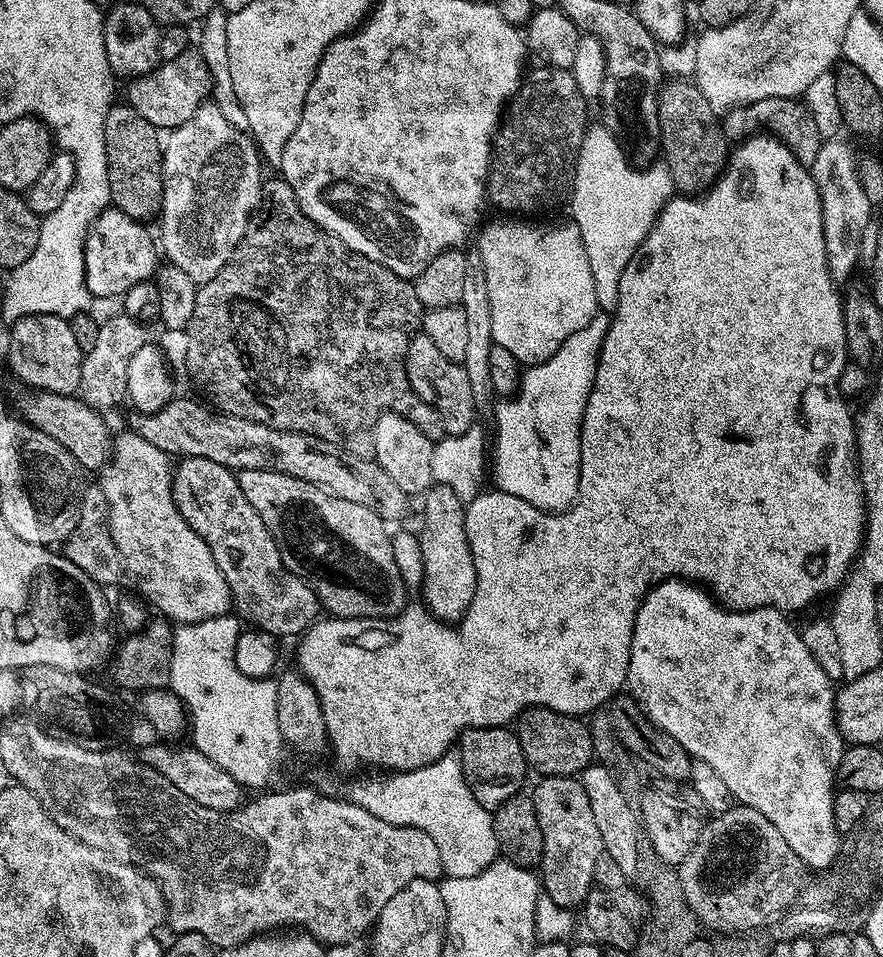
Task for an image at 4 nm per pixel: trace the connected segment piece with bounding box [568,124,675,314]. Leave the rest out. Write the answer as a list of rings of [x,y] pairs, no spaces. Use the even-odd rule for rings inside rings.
[[[603,124],[589,125],[579,147],[575,178],[568,199],[572,214],[570,218],[582,234],[586,258],[589,259],[590,272],[594,277],[596,307],[608,314],[616,309],[622,270],[675,193],[669,167],[662,160],[639,168],[625,153],[627,151],[611,129]]]

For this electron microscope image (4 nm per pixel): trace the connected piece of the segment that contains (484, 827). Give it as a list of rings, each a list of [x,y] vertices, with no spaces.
[[[449,750],[426,766],[414,768],[409,772],[393,772],[387,778],[389,780],[368,780],[365,784],[360,780],[354,781],[346,792],[346,799],[352,804],[360,804],[366,810],[370,810],[370,814],[374,814],[374,818],[382,818],[382,822],[390,822],[394,826],[410,826],[430,834],[430,838],[434,838],[434,846],[438,846],[444,876],[468,878],[470,874],[482,874],[486,866],[498,859],[500,847],[494,834],[492,812],[483,808],[478,798],[474,798],[464,777],[459,751]]]

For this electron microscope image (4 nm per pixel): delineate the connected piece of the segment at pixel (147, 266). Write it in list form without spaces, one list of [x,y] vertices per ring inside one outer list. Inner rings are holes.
[[[113,206],[103,208],[94,218],[84,240],[84,285],[88,288],[89,297],[120,298],[126,290],[130,290],[130,286],[155,277],[158,271],[158,244],[153,233],[151,236],[144,228],[141,221],[132,220]]]

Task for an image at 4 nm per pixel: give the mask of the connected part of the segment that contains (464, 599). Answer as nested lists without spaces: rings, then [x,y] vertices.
[[[433,483],[423,493],[424,529],[418,532],[420,553],[424,563],[424,583],[422,603],[437,620],[459,622],[466,614],[470,602],[474,602],[476,571],[470,550],[468,533],[470,523],[464,517],[465,501],[450,490],[450,486]]]

